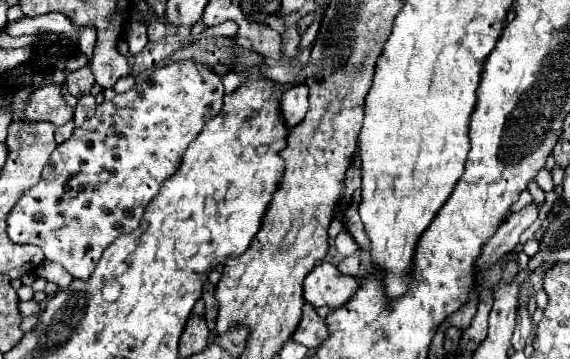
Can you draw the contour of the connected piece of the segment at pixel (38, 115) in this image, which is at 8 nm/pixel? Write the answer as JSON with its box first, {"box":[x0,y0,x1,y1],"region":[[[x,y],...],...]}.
{"box":[24,84,74,126],"region":[[[48,84],[48,86],[40,86],[26,110],[24,110],[24,120],[32,120],[32,122],[52,122],[56,126],[66,124],[68,120],[72,120],[74,116],[74,108],[68,106],[68,102],[64,100],[62,94],[62,86],[60,84]]]}

